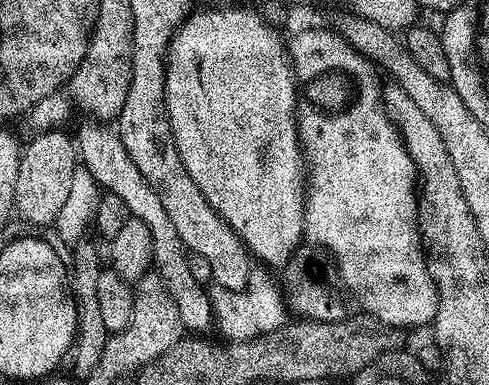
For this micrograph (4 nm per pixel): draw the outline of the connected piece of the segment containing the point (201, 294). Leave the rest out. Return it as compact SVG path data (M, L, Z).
M90 124L76 133L76 154L81 165L98 181L99 187L107 194L120 196L124 204L128 204L128 212L132 218L138 218L148 224L148 232L152 232L152 263L153 273L160 276L164 288L168 288L168 296L176 303L176 312L180 312L183 327L190 332L206 332L212 326L212 311L210 298L205 285L196 280L190 267L190 257L185 246L182 245L180 235L164 212L164 204L160 204L160 196L156 196L154 189L140 176L140 168L128 156L128 148L124 148L122 137L117 129L106 124Z

